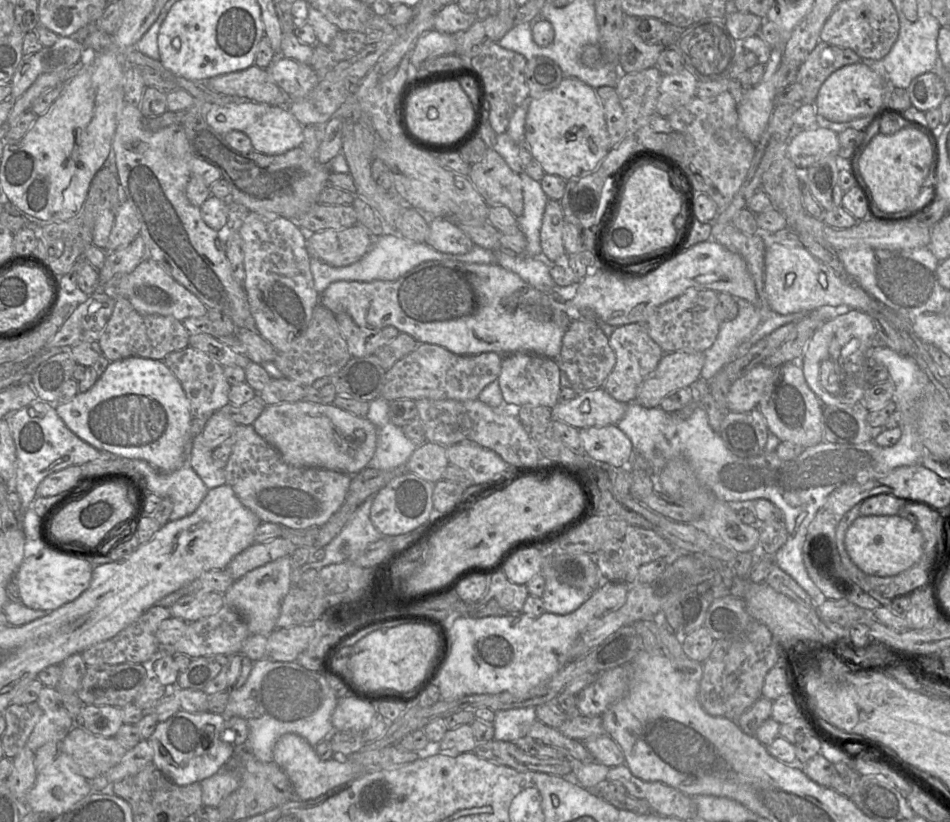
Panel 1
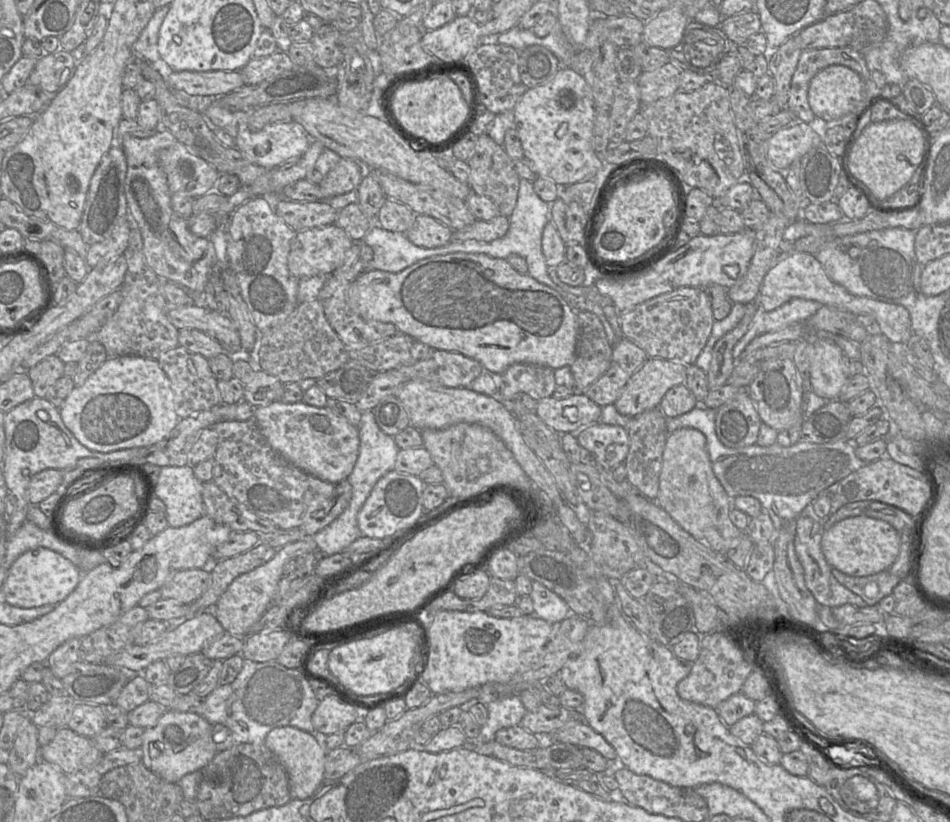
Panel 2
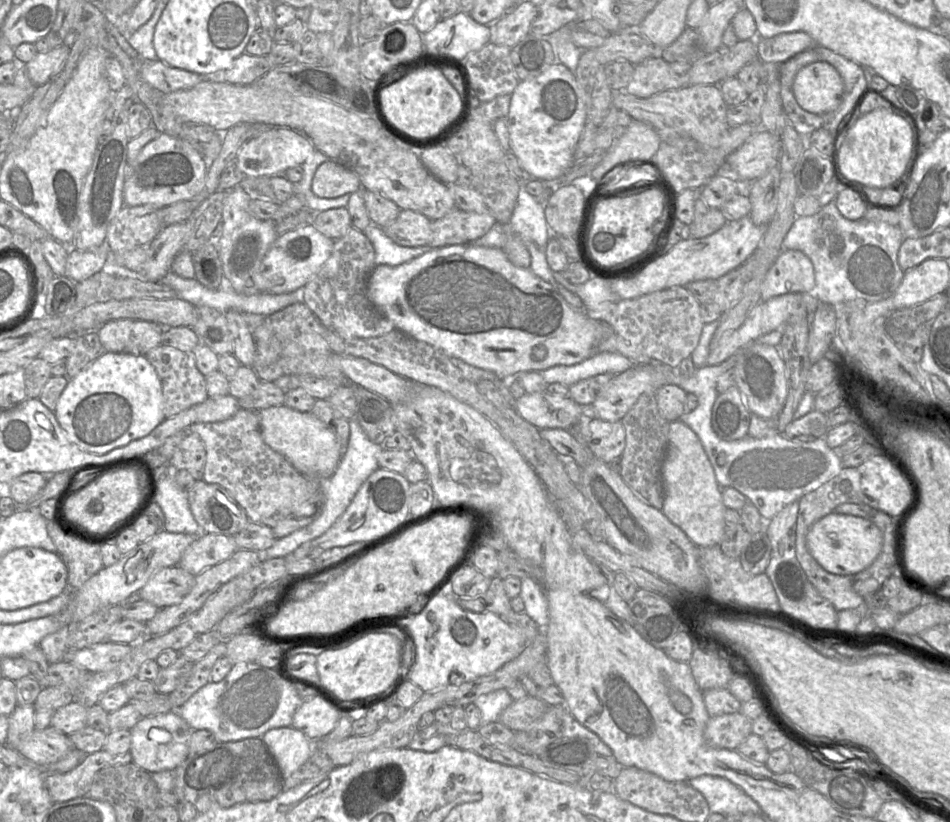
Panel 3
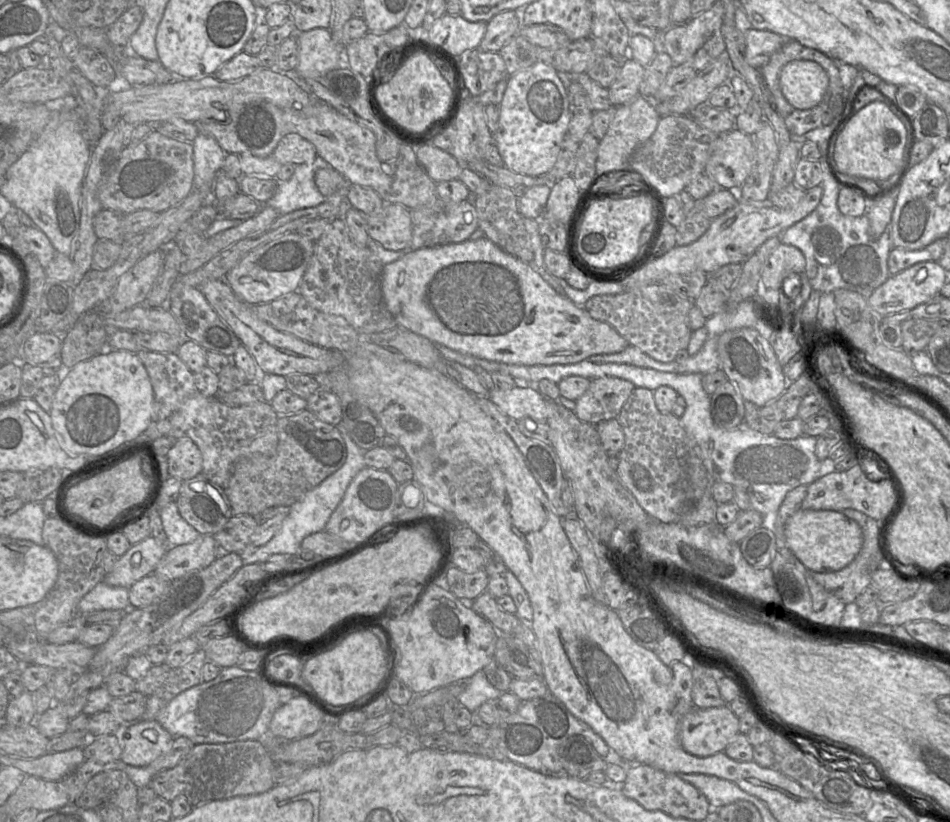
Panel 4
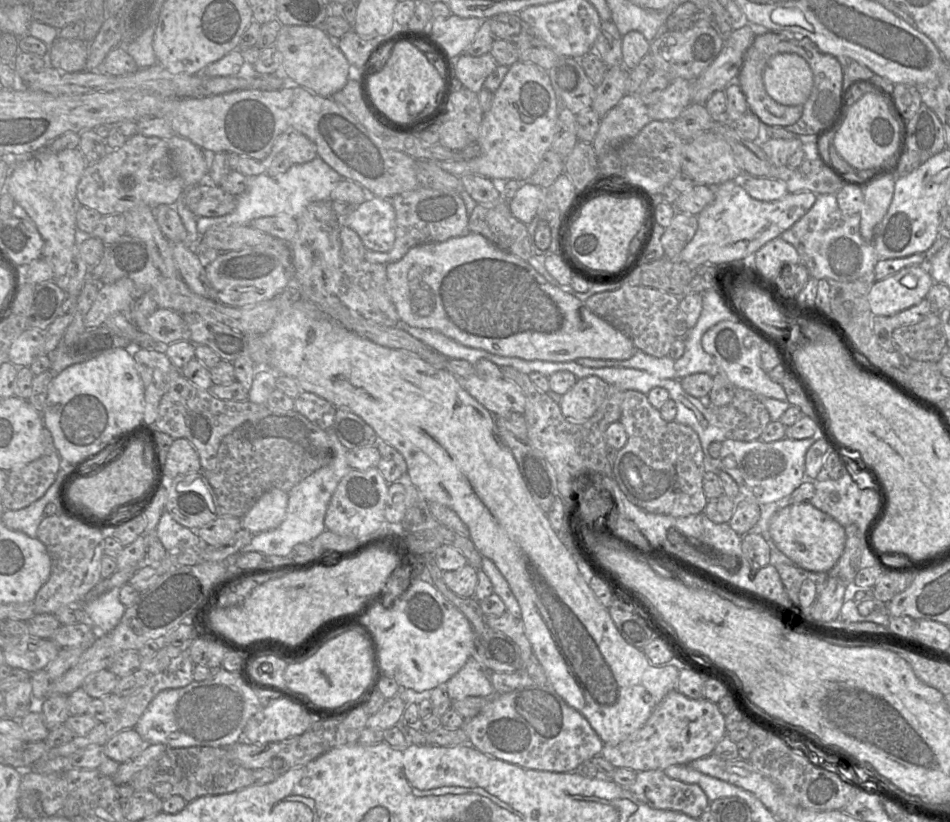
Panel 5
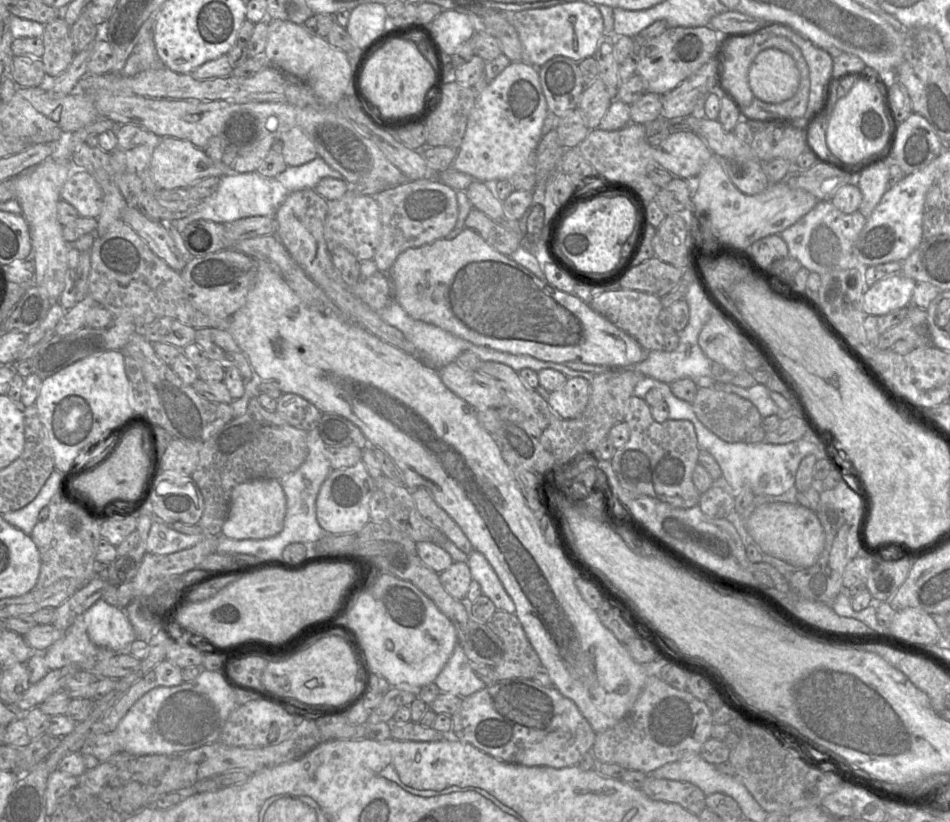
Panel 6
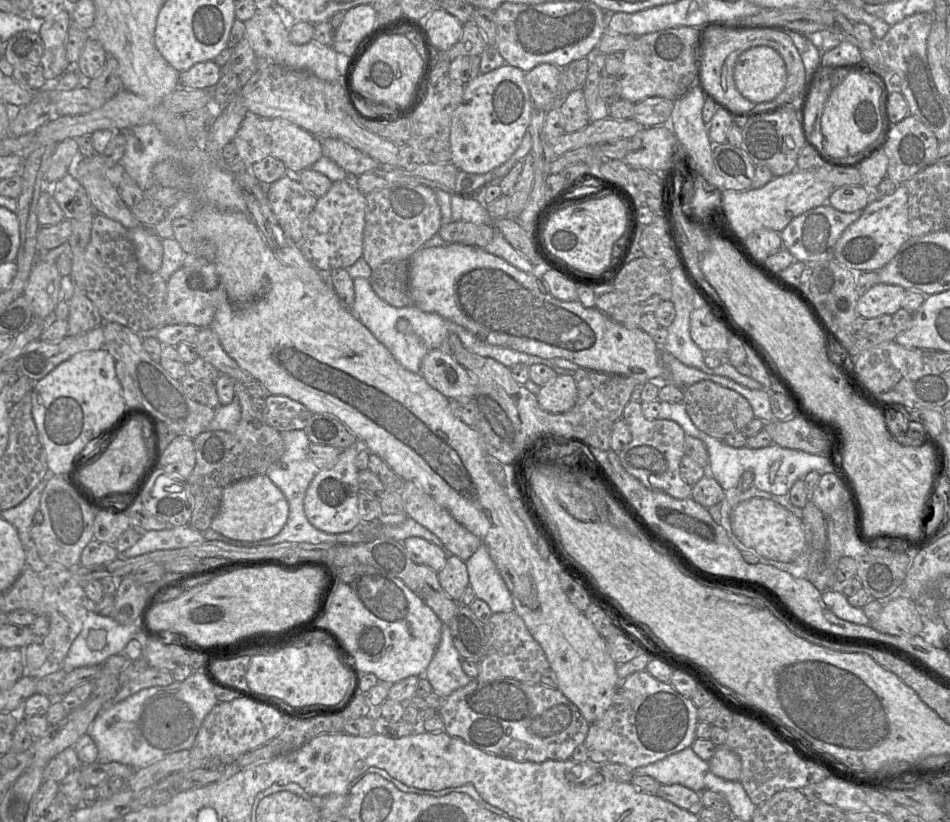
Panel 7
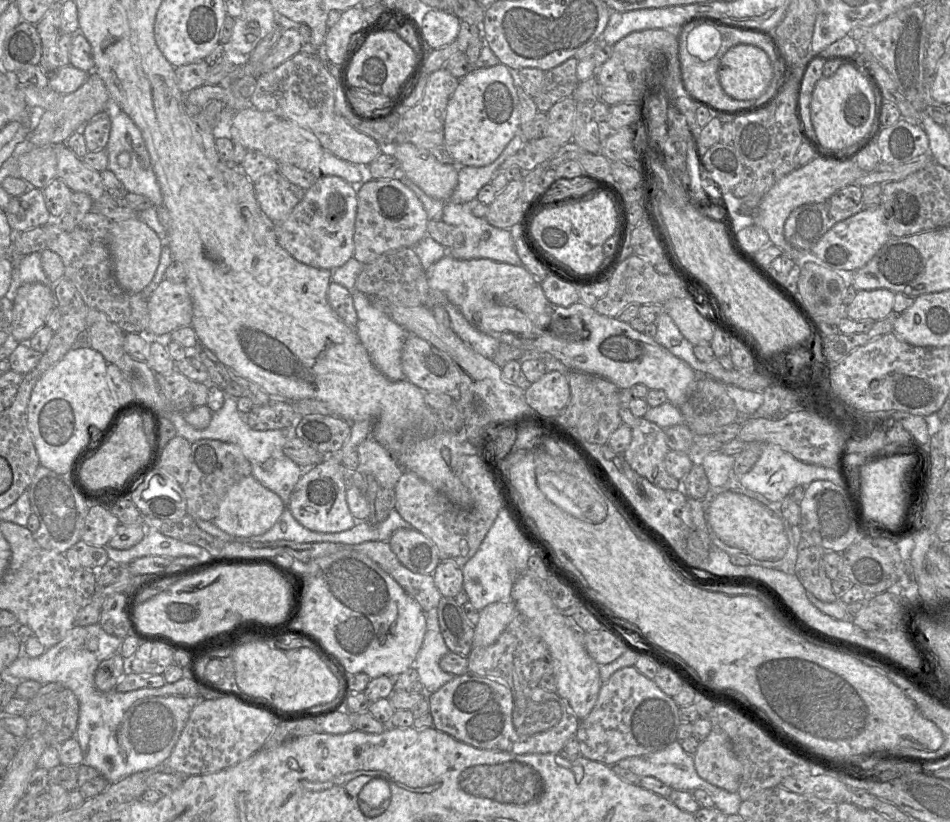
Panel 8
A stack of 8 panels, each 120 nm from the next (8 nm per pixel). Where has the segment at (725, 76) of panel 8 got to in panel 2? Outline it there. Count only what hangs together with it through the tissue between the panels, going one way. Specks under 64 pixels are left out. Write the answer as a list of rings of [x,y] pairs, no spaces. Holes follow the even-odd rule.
[[[831,65],[819,71],[810,81],[808,103],[817,118],[831,121],[848,113],[859,114],[867,103],[867,84],[852,69],[842,65]]]

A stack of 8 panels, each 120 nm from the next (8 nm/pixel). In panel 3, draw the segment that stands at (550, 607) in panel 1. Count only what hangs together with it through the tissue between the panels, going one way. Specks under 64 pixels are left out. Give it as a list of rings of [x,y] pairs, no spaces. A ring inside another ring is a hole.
[[[531,578],[521,579],[519,595],[525,604],[525,613],[540,627],[545,629],[549,623],[548,601],[542,585]]]

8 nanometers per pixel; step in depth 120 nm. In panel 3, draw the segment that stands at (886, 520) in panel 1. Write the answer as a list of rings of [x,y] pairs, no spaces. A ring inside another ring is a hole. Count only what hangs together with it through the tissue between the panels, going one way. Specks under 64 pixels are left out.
[[[832,512],[813,524],[806,544],[811,556],[824,570],[835,575],[854,576],[868,568],[879,556],[883,534],[877,525],[865,518]]]

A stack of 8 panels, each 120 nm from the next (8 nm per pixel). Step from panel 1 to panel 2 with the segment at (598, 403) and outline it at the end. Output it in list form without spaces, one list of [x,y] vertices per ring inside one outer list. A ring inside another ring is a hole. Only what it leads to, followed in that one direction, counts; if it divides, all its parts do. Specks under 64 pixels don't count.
[[[576,391],[569,397],[557,399],[550,396],[538,401],[536,414],[554,431],[571,432],[578,438],[578,432],[600,421],[602,407],[583,392]]]

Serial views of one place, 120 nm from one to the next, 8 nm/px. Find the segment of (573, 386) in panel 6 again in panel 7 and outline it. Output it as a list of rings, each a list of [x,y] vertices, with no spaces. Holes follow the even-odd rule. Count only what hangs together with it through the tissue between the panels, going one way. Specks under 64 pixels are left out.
[[[558,375],[541,387],[536,396],[539,406],[552,414],[571,410],[577,401],[577,387],[573,376]]]

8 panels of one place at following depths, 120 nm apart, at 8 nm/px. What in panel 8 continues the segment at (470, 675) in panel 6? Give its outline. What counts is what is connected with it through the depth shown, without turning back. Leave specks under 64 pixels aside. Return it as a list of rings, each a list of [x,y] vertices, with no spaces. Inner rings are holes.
[[[437,609],[425,612],[426,632],[422,646],[416,656],[414,667],[419,680],[425,686],[426,694],[433,694],[440,687],[451,681],[455,675],[445,672],[440,667],[441,658],[449,652],[442,636]]]

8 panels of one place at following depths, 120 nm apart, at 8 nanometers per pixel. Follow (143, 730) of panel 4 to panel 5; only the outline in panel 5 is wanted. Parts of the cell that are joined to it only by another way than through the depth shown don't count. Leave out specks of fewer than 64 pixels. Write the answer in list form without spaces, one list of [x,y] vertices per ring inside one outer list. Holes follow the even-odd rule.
[[[131,728],[114,735],[103,748],[108,758],[123,763],[139,755],[148,745],[138,732]]]

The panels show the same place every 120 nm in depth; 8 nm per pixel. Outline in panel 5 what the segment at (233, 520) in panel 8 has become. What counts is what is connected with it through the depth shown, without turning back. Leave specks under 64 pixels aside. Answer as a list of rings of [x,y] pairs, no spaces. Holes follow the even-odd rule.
[[[271,489],[260,496],[241,518],[242,528],[253,535],[277,528],[286,515],[288,493]]]

